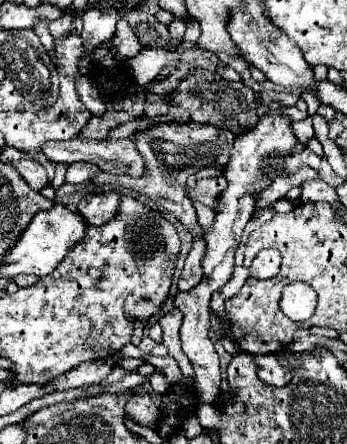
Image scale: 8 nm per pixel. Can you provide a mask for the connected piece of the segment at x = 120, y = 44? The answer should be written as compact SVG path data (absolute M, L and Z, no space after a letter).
M125 17L119 19L117 33L115 33L115 37L111 39L111 43L113 43L113 47L115 47L115 51L117 51L117 55L119 55L121 59L131 59L131 57L135 57L135 55L139 53L139 49L143 47L143 45L139 43L139 39L135 37L135 33L133 33L133 29L131 29L131 25L127 23Z

